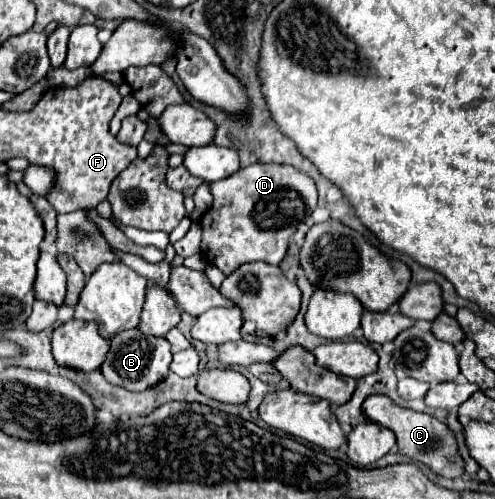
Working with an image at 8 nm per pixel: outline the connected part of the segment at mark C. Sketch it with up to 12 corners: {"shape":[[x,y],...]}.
{"shape":[[368,396],[364,416],[396,434],[400,454],[444,478],[464,460],[430,414]]}

